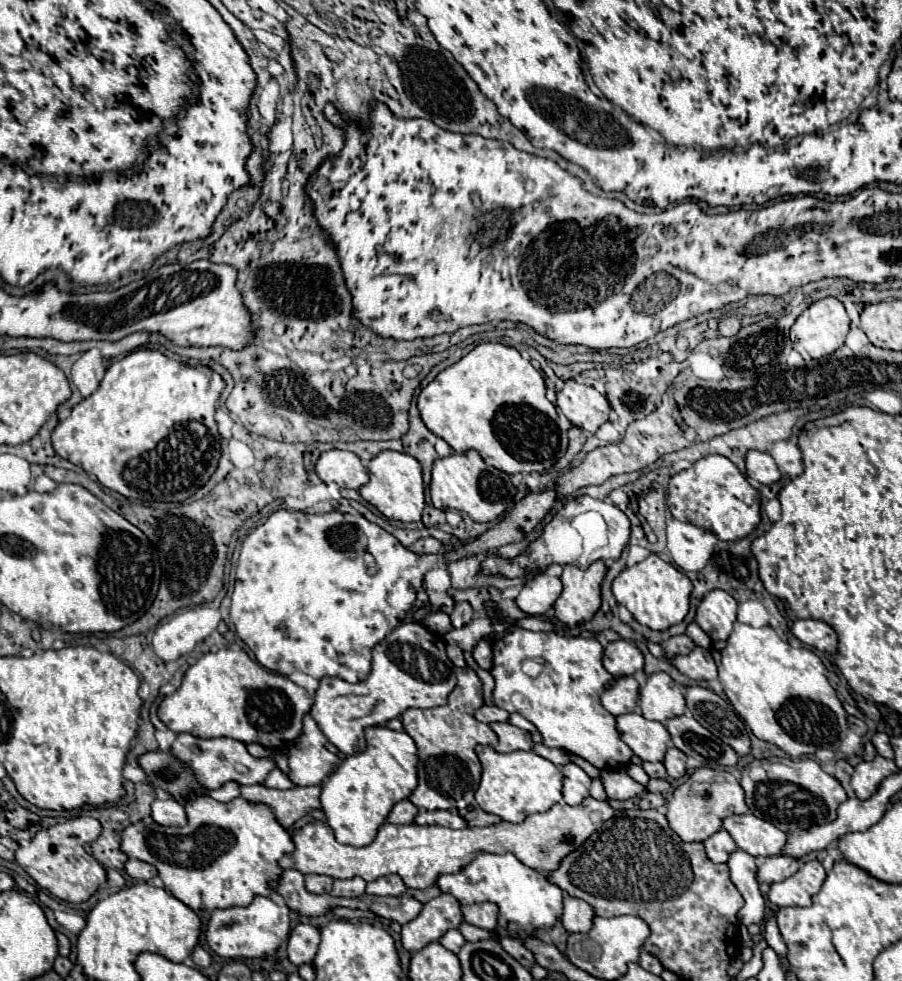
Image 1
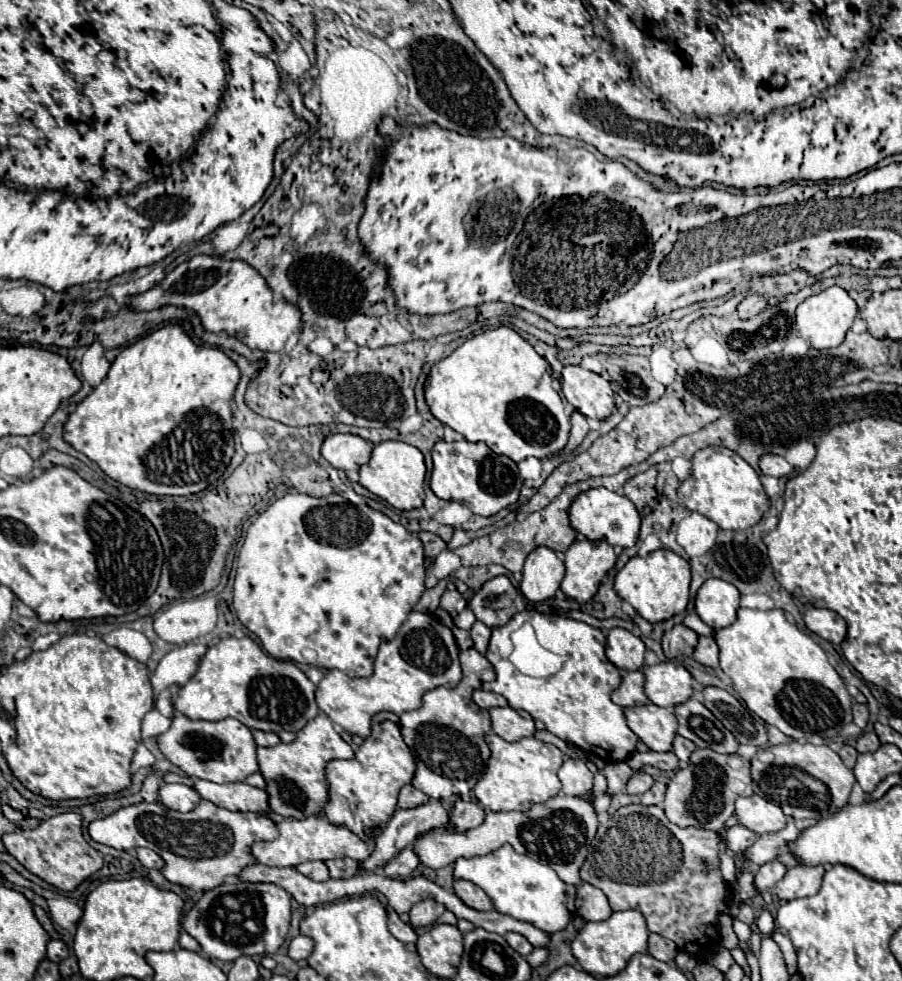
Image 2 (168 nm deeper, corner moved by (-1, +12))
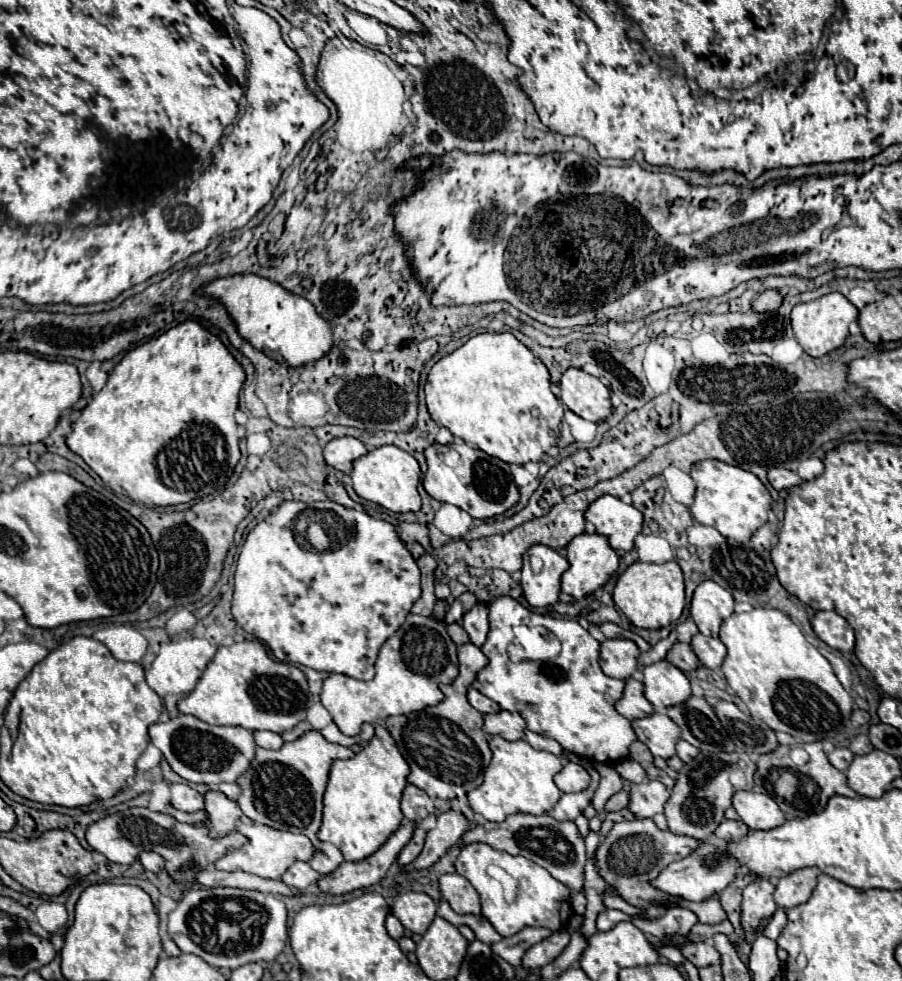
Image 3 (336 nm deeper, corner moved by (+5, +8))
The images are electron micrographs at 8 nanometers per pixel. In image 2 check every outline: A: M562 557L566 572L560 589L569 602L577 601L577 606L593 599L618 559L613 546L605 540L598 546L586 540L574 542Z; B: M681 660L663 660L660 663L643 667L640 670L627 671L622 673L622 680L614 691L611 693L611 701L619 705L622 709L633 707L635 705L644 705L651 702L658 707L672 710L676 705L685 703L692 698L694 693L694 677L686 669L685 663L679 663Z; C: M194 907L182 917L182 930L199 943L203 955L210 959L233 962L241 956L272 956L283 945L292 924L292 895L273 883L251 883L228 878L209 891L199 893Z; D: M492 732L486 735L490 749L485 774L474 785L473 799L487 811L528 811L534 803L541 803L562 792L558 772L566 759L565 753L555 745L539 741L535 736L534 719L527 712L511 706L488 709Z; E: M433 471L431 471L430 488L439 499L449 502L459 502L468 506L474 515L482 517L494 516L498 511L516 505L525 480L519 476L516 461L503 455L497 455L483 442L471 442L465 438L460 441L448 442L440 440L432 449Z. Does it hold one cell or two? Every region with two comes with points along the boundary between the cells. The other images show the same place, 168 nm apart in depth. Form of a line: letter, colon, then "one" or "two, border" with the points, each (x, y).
A: one
B: two, border (643, 669), (643, 692), (649, 701)
C: one
D: two, border (492, 732), (510, 741), (517, 740), (523, 736), (533, 736)
E: one

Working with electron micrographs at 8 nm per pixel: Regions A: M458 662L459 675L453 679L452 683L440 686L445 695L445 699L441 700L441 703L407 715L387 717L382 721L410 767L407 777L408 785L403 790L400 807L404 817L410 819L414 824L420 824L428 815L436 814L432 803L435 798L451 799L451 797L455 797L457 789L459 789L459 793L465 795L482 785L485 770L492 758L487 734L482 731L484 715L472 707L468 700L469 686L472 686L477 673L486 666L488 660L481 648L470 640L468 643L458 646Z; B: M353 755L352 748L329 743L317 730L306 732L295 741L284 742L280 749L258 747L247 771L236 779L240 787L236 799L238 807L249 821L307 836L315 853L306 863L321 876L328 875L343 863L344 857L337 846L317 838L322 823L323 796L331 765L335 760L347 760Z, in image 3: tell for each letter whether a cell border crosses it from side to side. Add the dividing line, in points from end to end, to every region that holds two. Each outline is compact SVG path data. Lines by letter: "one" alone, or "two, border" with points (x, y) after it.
A: two, border (408, 784), (411, 783), (420, 787), (432, 799)
B: one

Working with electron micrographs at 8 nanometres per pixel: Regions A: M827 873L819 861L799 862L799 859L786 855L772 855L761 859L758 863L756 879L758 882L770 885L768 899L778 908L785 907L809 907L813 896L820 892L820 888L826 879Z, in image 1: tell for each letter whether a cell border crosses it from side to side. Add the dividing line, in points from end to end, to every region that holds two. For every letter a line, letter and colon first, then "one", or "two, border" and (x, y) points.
A: two, border (802, 863), (790, 876), (770, 885)

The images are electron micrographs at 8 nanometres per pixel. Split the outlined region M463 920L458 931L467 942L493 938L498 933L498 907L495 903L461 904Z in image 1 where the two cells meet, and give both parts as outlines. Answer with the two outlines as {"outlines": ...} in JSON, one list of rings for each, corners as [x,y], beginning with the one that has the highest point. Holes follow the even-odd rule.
{"outlines":[[[[495,903],[461,904],[461,908],[464,921],[488,932],[498,933],[498,907]]],[[[464,920],[458,926],[458,931],[460,931],[467,942],[482,941],[495,936],[495,933],[488,932],[486,929],[480,929],[480,927],[476,927],[475,925],[470,925],[470,923]]]]}

